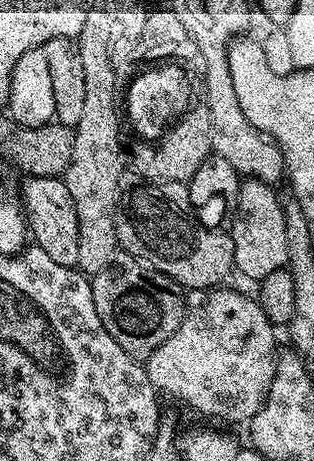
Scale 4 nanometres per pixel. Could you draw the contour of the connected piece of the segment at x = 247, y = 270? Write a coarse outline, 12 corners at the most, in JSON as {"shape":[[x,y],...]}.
{"shape":[[248,177],[234,200],[235,270],[253,281],[288,262],[284,203]]}

